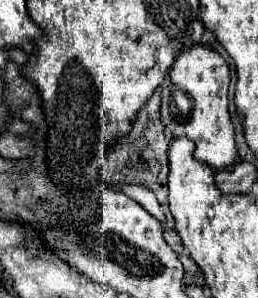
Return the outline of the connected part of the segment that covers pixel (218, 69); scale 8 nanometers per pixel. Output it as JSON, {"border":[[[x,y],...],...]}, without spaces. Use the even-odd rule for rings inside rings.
{"border":[[[194,44],[186,52],[178,52],[174,58],[174,64],[170,68],[170,80],[172,84],[168,88],[162,88],[162,124],[166,124],[168,134],[172,136],[186,136],[196,142],[194,156],[200,162],[206,162],[214,170],[228,168],[236,162],[238,152],[234,144],[234,126],[228,112],[228,86],[230,86],[230,68],[226,60],[214,52],[206,44]]]}

